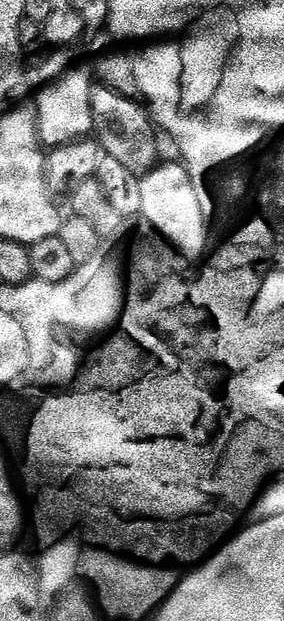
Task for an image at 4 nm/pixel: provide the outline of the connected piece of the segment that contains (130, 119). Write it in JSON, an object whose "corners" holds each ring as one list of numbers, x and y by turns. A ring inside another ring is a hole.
{"corners":[[103,84,97,85,92,92,92,116,94,134,101,151,114,156,114,160,119,160,125,168,130,168,130,172,141,176,149,174,161,161,154,123,149,111,137,99,122,96]]}

